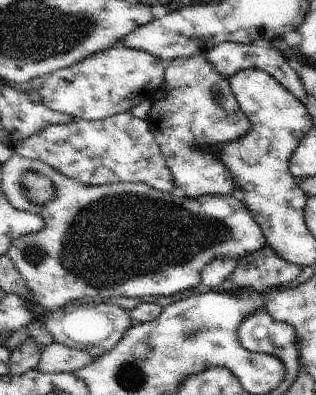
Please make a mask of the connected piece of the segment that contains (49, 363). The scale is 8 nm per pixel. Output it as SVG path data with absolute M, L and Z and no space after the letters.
M54 341L41 350L41 360L36 370L44 374L72 374L90 365L93 360L94 356L90 352L70 348Z

